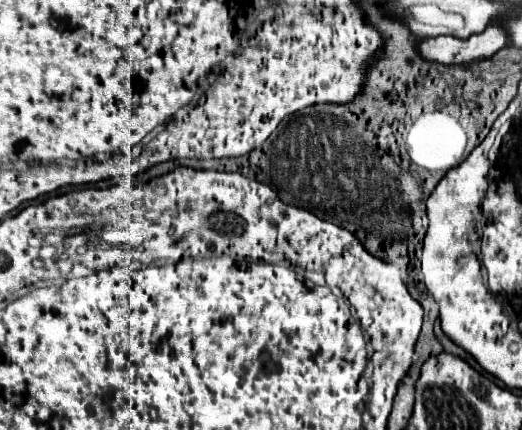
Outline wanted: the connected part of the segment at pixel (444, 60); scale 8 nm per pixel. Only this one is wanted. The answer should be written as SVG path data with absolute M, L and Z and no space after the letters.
M486 27L482 35L472 35L464 41L446 35L426 39L418 43L418 55L430 63L466 65L476 59L490 57L502 47L506 47L506 35L502 35L498 27Z

